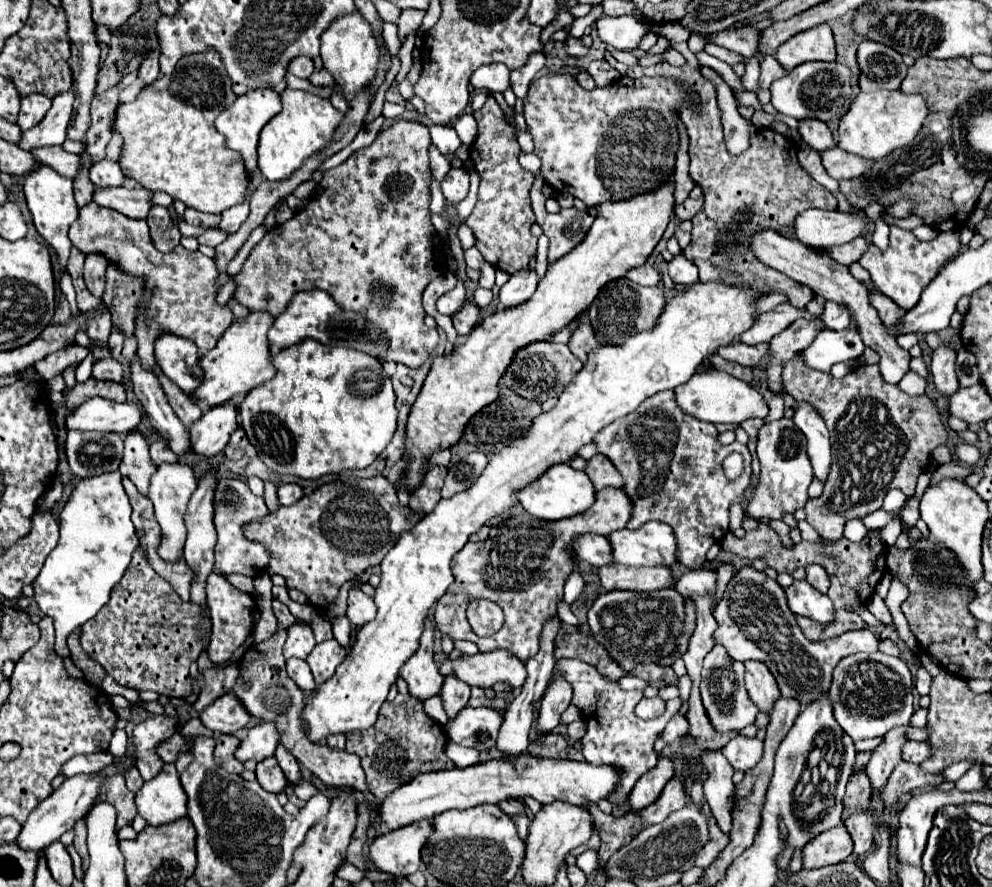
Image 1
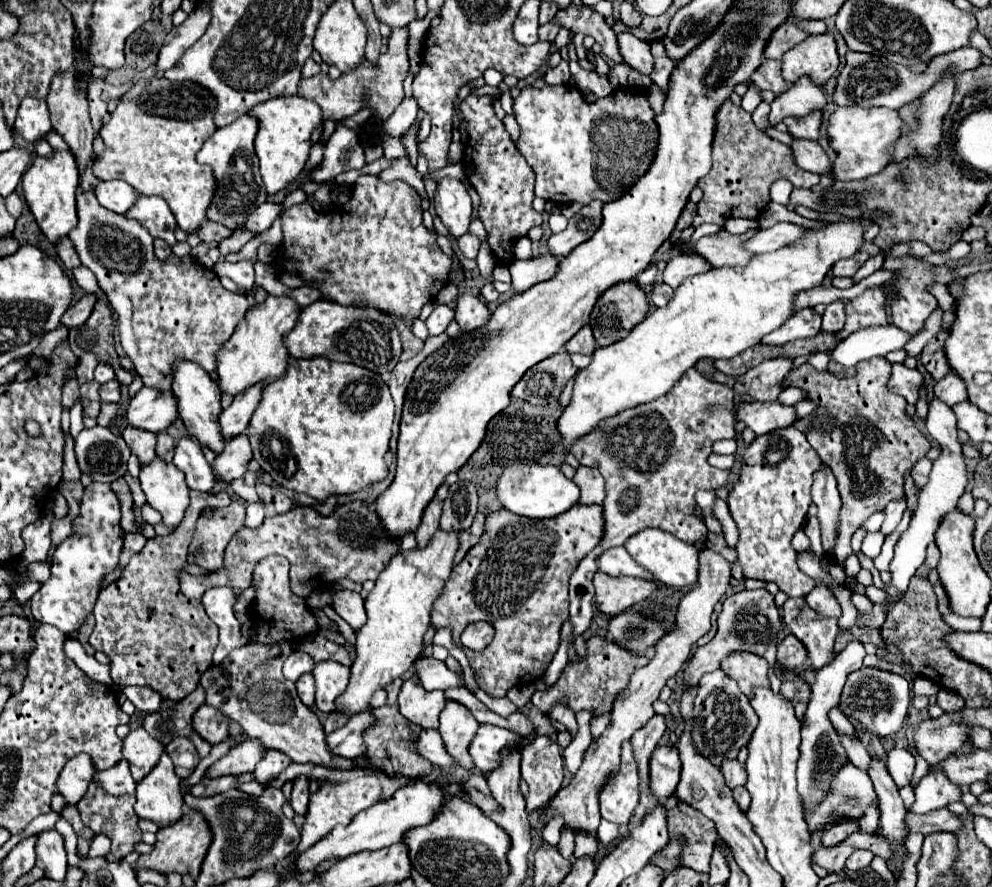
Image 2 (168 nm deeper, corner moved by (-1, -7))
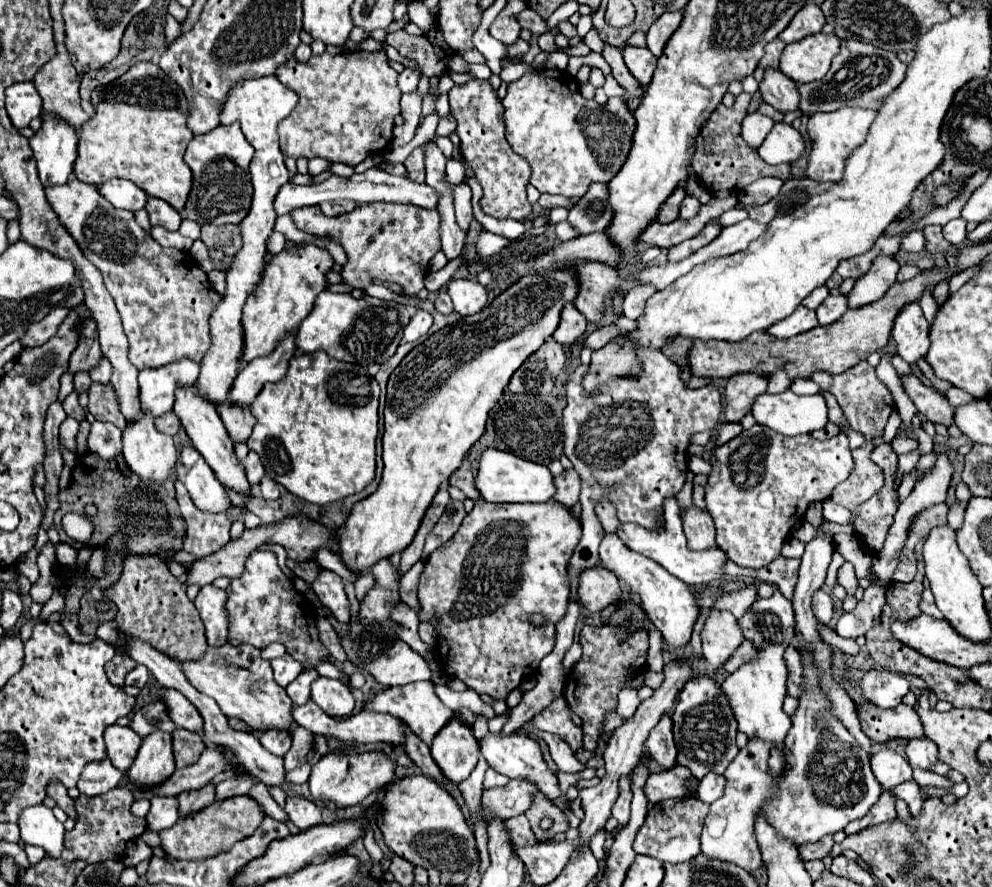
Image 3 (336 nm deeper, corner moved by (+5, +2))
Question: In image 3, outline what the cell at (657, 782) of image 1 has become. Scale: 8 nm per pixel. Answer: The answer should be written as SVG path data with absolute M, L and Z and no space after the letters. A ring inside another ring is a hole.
M665 715L661 717L661 721L653 727L653 731L649 733L645 747L651 753L651 759L657 761L663 769L671 769L675 765L675 757L677 757L677 747L673 741L673 733L671 733L671 717Z

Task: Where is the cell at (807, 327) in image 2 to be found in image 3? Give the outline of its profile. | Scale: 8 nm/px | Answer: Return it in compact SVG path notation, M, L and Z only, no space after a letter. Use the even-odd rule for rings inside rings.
M799 305L799 307L795 309L795 313L791 313L787 319L773 323L773 325L767 329L767 333L773 335L773 337L779 337L779 339L789 339L789 337L793 337L793 335L797 335L797 333L805 333L805 331L817 327L817 325L819 325L819 323L817 323L815 311Z

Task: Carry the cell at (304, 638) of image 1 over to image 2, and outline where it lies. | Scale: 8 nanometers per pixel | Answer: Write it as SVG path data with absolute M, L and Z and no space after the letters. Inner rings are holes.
M293 652L293 654L285 660L285 664L283 664L283 674L285 674L287 680L297 682L299 676L311 672L313 666L315 666L315 662L313 662L313 658L311 658L309 654L305 654L305 652Z

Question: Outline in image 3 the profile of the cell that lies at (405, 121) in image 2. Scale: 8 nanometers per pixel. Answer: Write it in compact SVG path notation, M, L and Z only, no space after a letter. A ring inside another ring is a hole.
M405 69L401 75L399 75L399 89L401 93L411 93L417 89L417 83L419 83L419 77L411 71L411 69Z

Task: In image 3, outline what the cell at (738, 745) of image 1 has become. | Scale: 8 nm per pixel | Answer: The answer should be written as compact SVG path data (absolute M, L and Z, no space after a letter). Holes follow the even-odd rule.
M707 773L701 781L699 781L699 789L697 789L697 797L705 803L713 803L717 797L721 797L725 787L725 775L717 775L717 773Z

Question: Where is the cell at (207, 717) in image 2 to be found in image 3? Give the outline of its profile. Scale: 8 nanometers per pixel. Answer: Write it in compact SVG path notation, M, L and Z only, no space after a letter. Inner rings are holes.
M163 689L161 699L165 701L165 705L169 705L169 715L173 717L173 723L177 727L195 733L203 731L203 717L199 717L197 709L193 709L193 705L189 705L189 701L181 693L173 689Z

